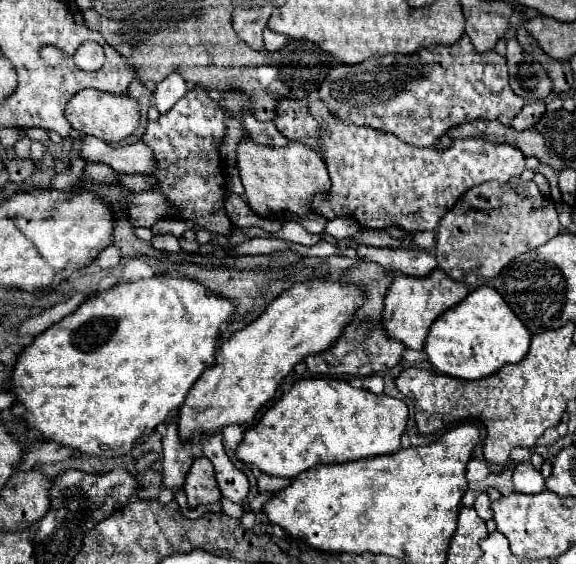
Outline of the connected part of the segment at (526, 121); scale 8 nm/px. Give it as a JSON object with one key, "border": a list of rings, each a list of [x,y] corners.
{"border":[[[537,101],[537,103],[525,103],[523,109],[519,111],[519,115],[513,119],[513,129],[523,131],[529,129],[537,123],[537,119],[545,113],[545,101]]]}

